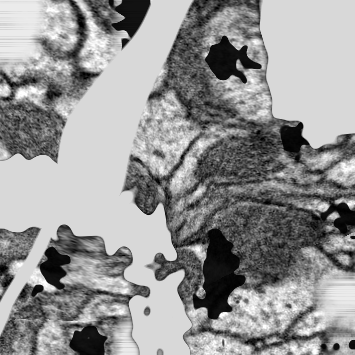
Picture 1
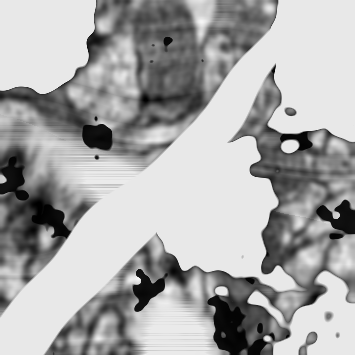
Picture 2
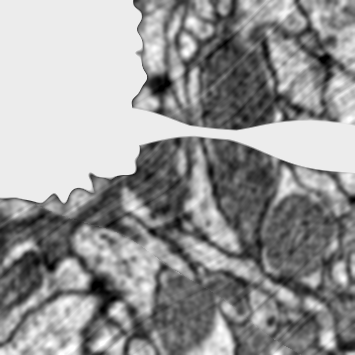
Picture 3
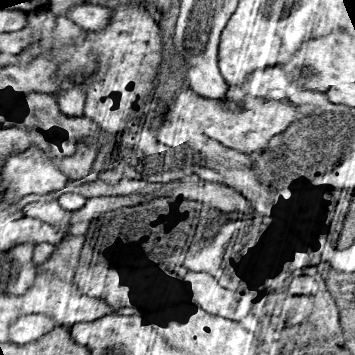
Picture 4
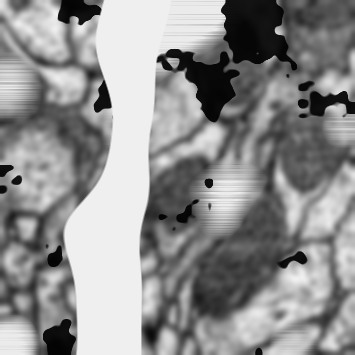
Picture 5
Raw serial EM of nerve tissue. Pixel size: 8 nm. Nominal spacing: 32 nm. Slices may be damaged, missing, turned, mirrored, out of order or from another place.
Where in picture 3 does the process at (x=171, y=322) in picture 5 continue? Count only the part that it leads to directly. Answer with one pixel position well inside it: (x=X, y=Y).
(x=188, y=46)

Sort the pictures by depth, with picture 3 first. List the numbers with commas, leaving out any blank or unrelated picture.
3, 2, 4, 1, 5

